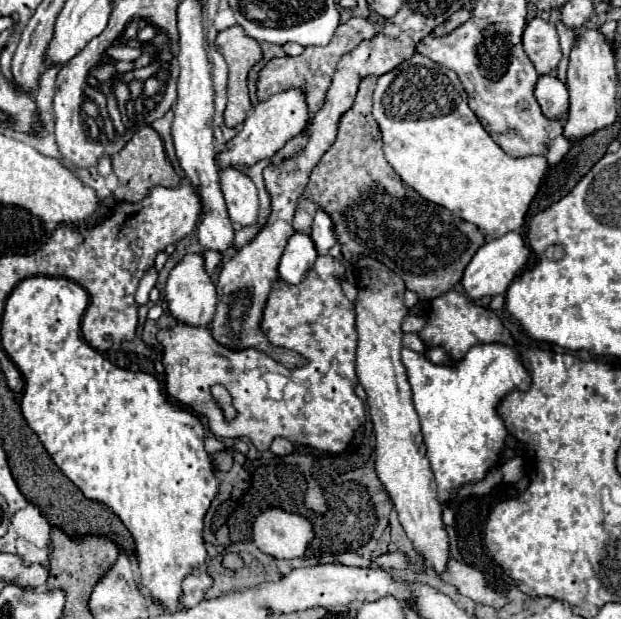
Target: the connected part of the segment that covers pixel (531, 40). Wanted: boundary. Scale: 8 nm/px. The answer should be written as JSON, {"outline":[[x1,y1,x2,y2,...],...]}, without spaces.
{"outline":[[534,17,532,21,526,23,524,35,522,35,522,47,528,59,534,63,538,75,546,75,552,69,556,69,558,61,562,59,554,23,544,21,540,17]]}

